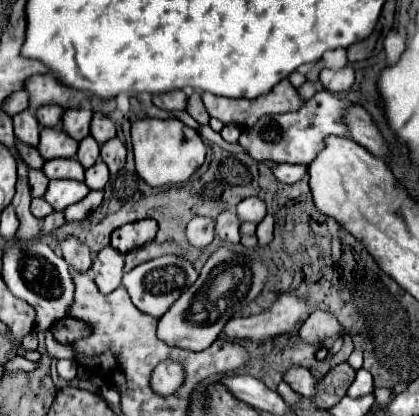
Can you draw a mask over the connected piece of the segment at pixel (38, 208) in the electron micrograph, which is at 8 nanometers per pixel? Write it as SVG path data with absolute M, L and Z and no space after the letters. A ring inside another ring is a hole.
M33 198L33 202L31 202L31 214L35 218L45 218L51 212L53 212L53 208L43 198Z

